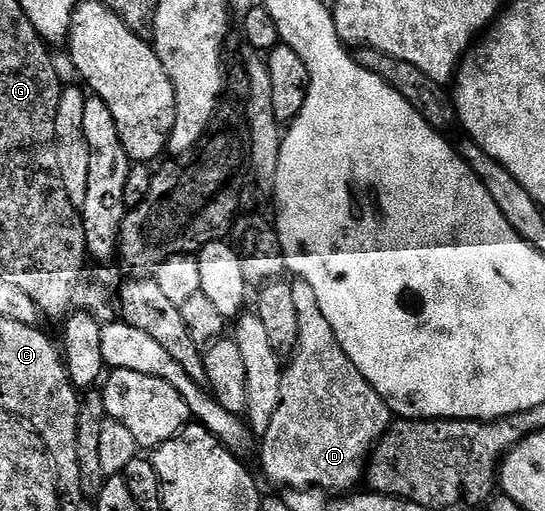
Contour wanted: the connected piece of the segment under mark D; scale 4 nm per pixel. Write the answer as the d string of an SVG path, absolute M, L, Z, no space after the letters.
M299 278L291 281L294 290L294 302L298 309L298 338L296 339L296 350L292 353L287 361L284 377L282 378L282 394L278 402L278 410L274 410L274 419L270 422L270 430L266 430L266 434L262 437L264 444L260 448L260 464L264 467L264 472L276 484L285 484L288 490L319 490L329 494L348 494L353 491L352 487L356 483L363 481L366 476L366 465L368 457L372 455L374 445L384 437L384 432L388 429L388 425L393 423L394 413L389 408L388 403L378 394L378 390L374 390L374 386L370 386L370 382L366 382L366 378L358 370L358 366L354 366L354 362L350 362L350 358L346 354L346 350L342 350L342 346L338 342L338 338L334 334L334 326L330 326L330 322L326 322L326 314L322 314L322 306L318 306L318 297L314 294L314 286L310 286L310 282Z

